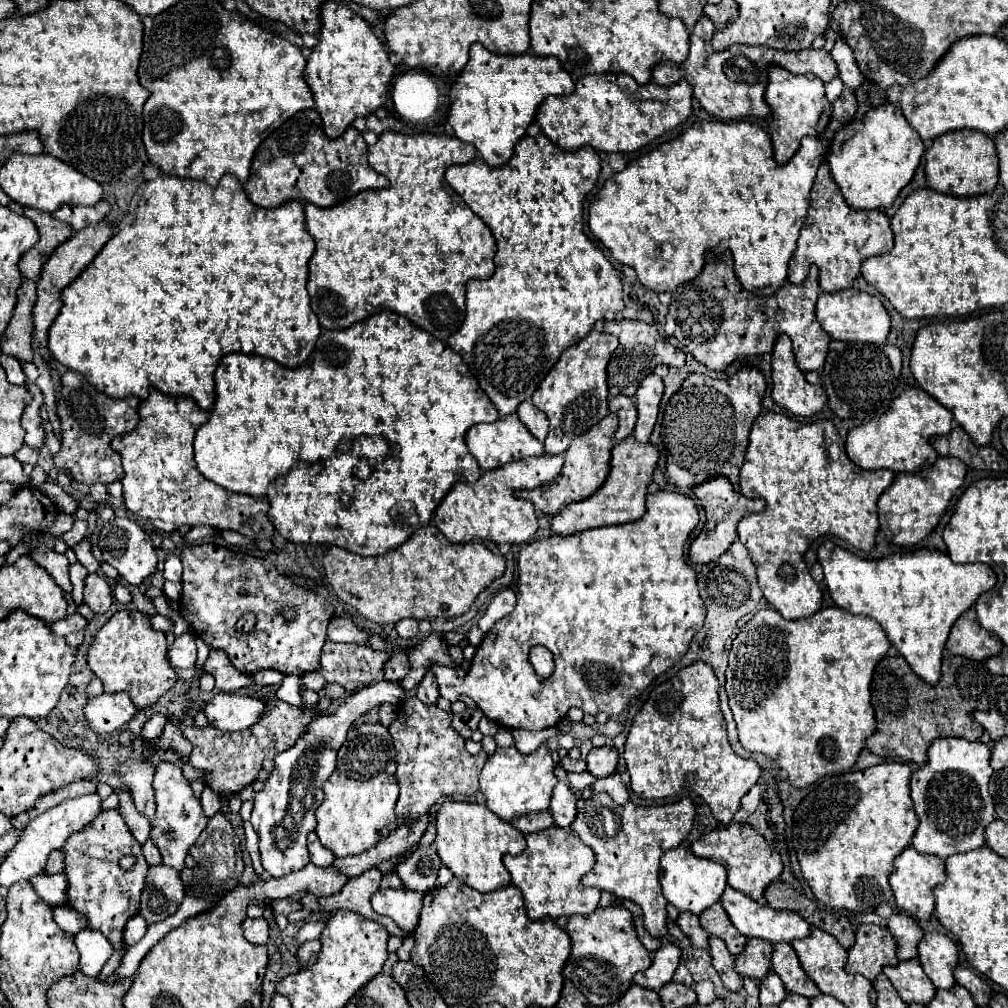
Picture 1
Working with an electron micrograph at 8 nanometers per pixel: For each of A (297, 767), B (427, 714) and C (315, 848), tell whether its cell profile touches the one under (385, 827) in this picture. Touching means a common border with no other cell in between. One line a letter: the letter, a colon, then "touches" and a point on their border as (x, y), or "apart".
A: touches (328, 778)
B: touches (395, 772)
C: touches (322, 844)

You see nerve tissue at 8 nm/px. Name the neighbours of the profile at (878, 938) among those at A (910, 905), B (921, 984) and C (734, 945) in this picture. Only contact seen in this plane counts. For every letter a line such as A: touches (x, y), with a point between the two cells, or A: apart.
A: apart
B: touches (889, 964)
C: apart

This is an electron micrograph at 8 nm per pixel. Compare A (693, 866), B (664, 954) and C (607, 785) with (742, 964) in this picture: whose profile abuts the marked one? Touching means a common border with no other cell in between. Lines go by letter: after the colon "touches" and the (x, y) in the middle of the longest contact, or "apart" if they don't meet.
A: apart
B: apart
C: apart

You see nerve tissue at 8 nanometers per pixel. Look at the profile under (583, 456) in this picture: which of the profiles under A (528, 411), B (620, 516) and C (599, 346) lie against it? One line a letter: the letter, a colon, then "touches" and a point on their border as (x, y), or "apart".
A: apart
B: touches (593, 492)
C: touches (585, 432)

